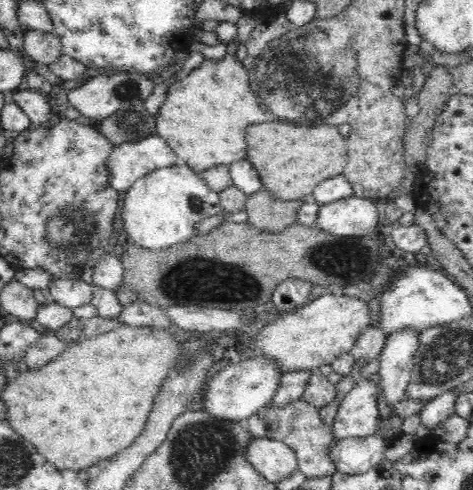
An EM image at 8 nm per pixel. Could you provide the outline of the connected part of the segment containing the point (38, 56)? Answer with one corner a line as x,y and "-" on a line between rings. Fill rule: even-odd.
30,29
24,32
23,38
24,51
37,64
54,64
64,56
63,44
54,33

